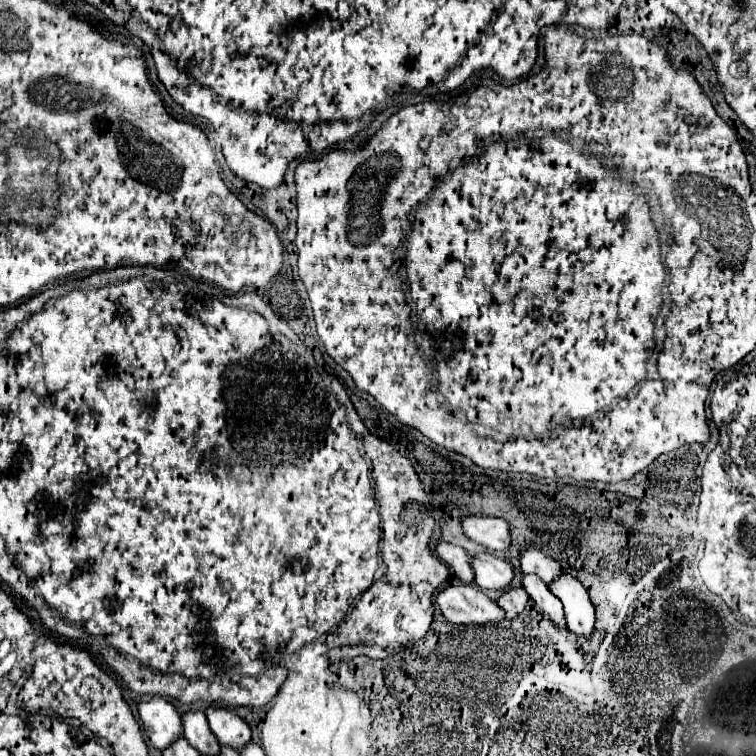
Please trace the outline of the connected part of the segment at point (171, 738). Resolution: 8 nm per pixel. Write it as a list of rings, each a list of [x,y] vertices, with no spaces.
[[[163,697],[139,703],[139,717],[151,743],[163,751],[183,735],[183,721],[177,709]]]

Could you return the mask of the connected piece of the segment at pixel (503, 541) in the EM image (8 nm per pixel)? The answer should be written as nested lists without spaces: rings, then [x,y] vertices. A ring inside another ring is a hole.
[[[471,515],[463,519],[463,529],[473,541],[481,543],[489,551],[507,553],[507,549],[511,547],[511,529],[505,519]]]

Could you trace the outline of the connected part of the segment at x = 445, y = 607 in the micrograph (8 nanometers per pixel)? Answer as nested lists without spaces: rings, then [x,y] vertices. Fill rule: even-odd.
[[[465,583],[449,585],[447,589],[437,593],[435,603],[449,623],[465,623],[465,625],[467,623],[497,623],[497,621],[505,619],[505,611],[475,585],[465,585]]]

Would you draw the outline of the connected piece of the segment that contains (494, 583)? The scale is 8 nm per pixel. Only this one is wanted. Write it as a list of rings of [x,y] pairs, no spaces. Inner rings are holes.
[[[479,553],[471,559],[475,571],[475,583],[481,589],[489,591],[507,591],[515,577],[515,569],[505,559],[499,559],[491,553]]]

